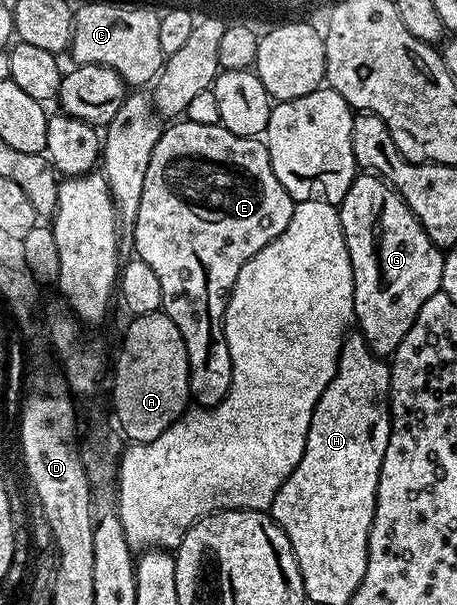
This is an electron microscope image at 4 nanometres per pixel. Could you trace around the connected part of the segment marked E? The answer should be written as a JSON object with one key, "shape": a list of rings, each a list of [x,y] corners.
{"shape":[[[174,121],[163,130],[152,161],[148,161],[148,174],[144,177],[144,193],[140,193],[133,231],[133,252],[148,262],[160,279],[162,308],[176,321],[176,329],[184,337],[184,349],[190,366],[190,399],[200,407],[214,407],[230,391],[232,361],[222,328],[226,300],[234,288],[240,269],[264,245],[268,245],[292,221],[295,201],[276,181],[272,161],[261,138],[237,135],[216,122],[200,125],[189,121]]]}

